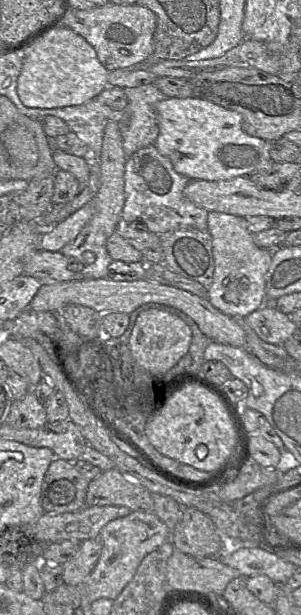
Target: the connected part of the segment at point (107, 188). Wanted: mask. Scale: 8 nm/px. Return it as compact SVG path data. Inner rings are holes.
M109 121L105 126L100 154L100 187L94 197L94 214L76 239L60 250L64 256L73 258L83 265L81 270L83 279L107 278L108 266L113 260L107 251L106 242L121 223L124 223L122 210L125 202L124 172L126 160L119 125L116 121Z

